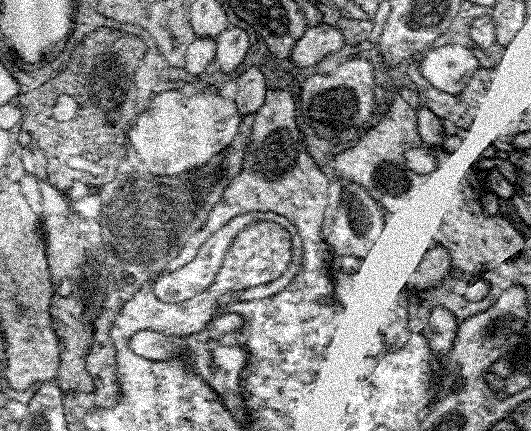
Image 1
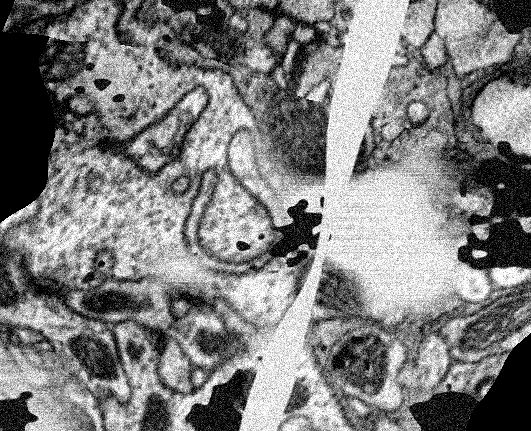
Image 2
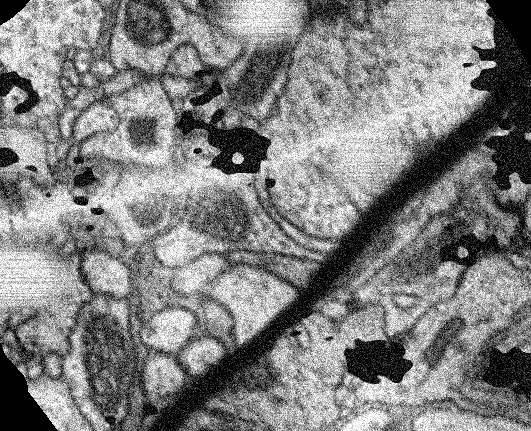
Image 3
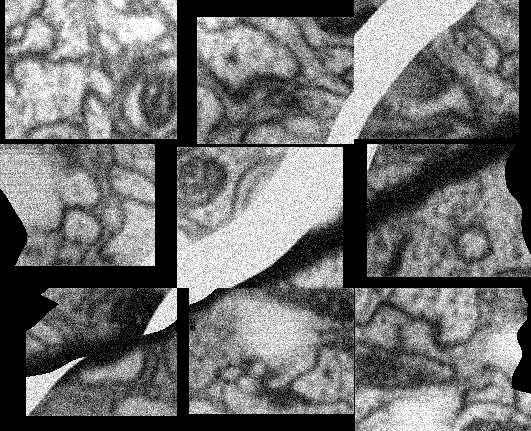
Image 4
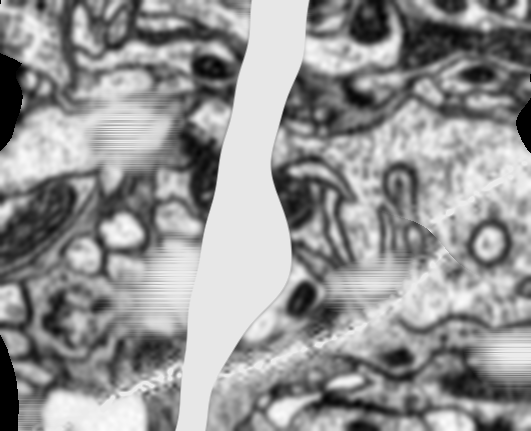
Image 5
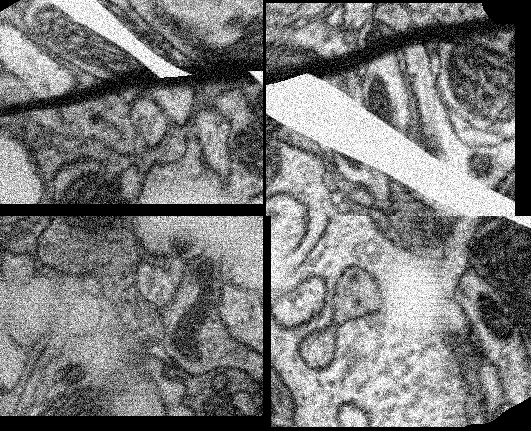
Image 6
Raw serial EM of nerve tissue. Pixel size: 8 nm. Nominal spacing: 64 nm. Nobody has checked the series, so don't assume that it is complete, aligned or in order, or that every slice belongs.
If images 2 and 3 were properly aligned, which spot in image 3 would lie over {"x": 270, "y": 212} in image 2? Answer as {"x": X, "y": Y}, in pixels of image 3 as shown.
{"x": 306, "y": 235}

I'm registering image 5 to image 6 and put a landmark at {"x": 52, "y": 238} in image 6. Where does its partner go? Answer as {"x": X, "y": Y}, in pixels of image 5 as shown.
{"x": 215, "y": 421}

